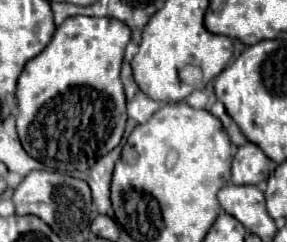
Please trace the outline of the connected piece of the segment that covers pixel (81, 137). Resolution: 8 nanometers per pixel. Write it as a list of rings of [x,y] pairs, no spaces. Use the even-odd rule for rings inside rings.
[[[72,16],[58,26],[52,42],[44,48],[44,52],[40,52],[40,56],[32,58],[24,66],[18,78],[16,130],[26,154],[50,170],[68,174],[86,172],[98,158],[120,144],[126,124],[126,96],[120,82],[120,66],[128,42],[130,28],[116,18]]]

